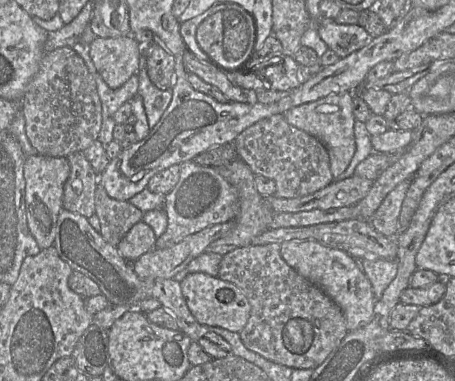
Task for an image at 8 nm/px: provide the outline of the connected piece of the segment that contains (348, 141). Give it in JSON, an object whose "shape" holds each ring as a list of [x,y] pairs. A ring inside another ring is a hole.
{"shape":[[[352,92],[331,95],[315,102],[294,107],[284,114],[290,125],[312,135],[325,145],[329,153],[330,171],[334,180],[344,173],[356,151],[354,97],[355,93]]]}

